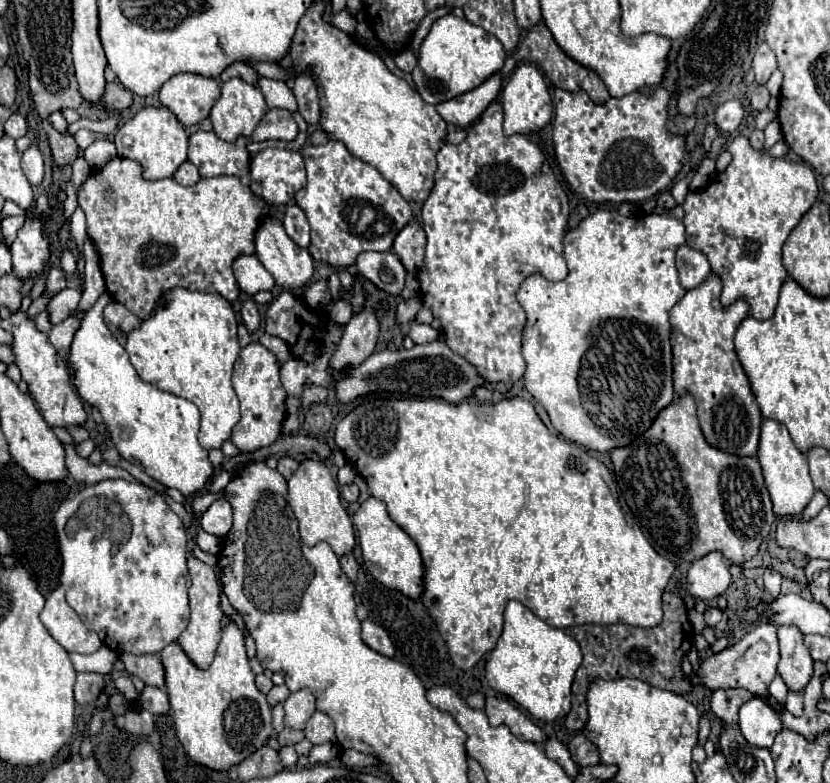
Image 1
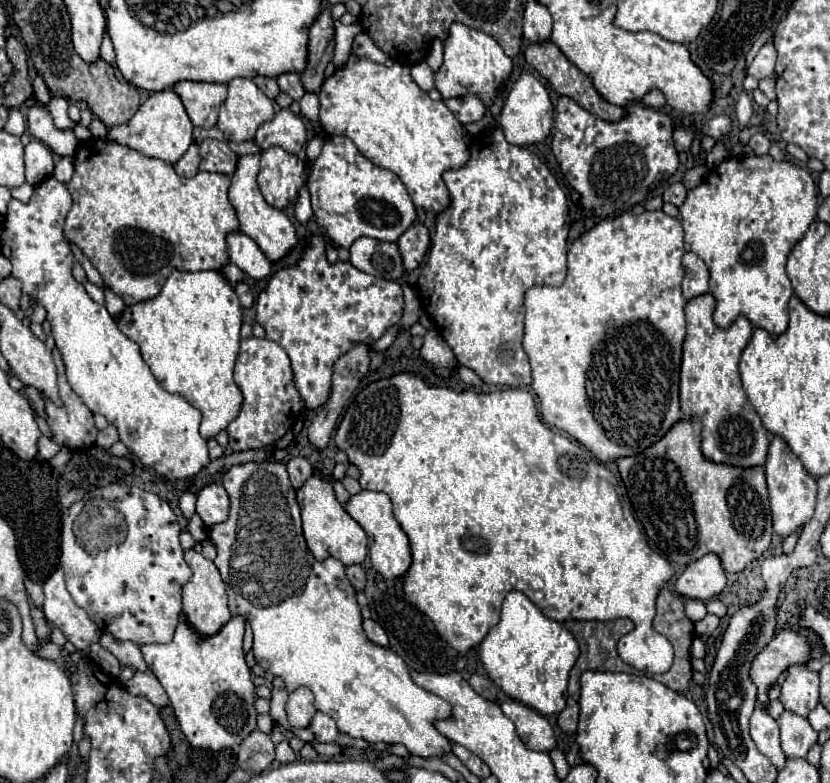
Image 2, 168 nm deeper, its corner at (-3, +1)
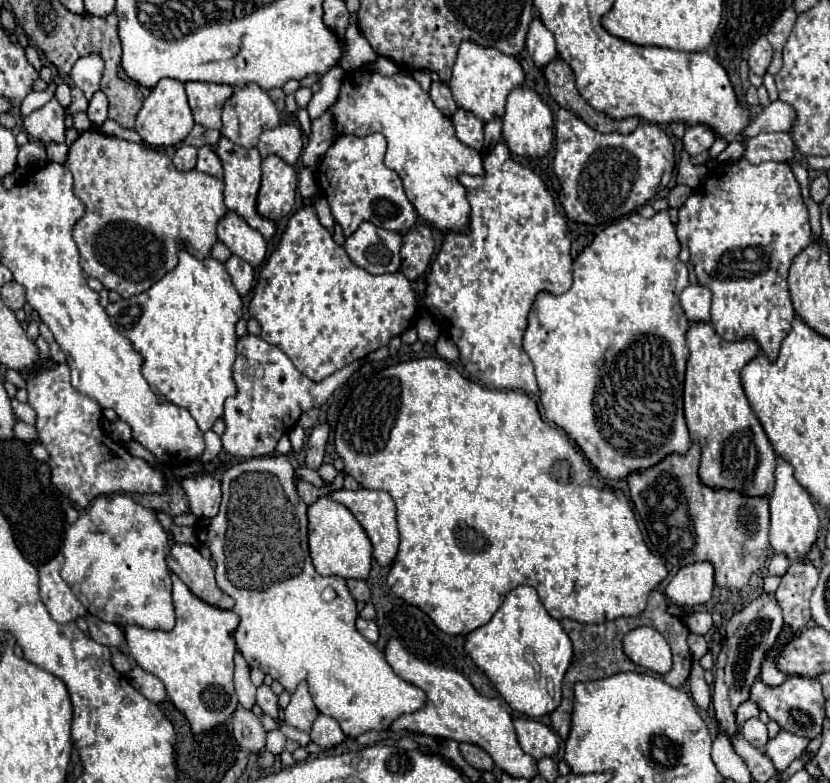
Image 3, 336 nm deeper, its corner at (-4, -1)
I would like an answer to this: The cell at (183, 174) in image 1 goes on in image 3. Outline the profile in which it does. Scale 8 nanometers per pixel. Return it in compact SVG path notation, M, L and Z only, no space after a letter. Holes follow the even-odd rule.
M190 145L180 147L174 153L174 165L176 165L176 169L180 169L180 171L194 169L196 167L196 155L198 155L198 149L196 147L190 147Z

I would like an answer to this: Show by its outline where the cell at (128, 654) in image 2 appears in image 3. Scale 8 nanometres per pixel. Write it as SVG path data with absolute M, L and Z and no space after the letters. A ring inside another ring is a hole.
M86 613L86 621L88 621L90 637L92 637L94 641L98 641L100 645L120 647L120 643L124 641L124 631L122 631L122 627L118 627L118 625L114 625L114 623L106 623L106 621L98 619L96 615L90 615L90 613Z

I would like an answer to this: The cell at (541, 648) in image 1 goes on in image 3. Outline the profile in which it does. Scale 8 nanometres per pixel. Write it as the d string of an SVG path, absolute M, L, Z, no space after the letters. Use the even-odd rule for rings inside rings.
M534 587L512 589L490 621L466 635L464 649L512 709L538 719L560 705L560 685L572 659L572 643L560 621L548 615Z

